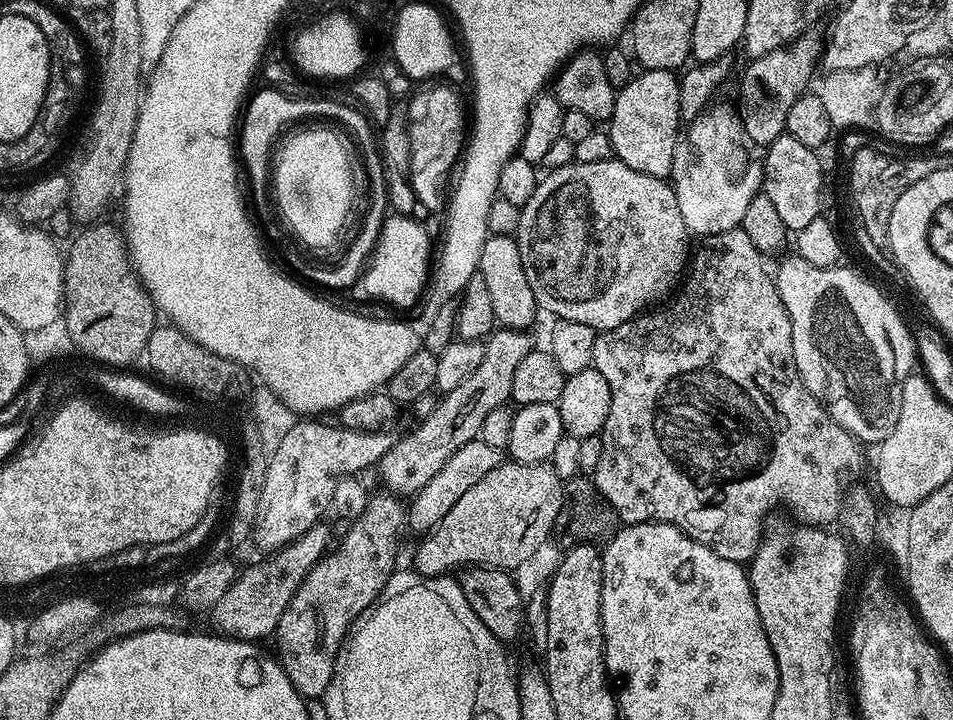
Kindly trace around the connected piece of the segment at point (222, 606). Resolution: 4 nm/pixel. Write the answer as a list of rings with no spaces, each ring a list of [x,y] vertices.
[[[321,522],[308,528],[279,552],[260,558],[264,560],[250,565],[245,572],[243,569],[230,590],[226,590],[226,594],[222,594],[222,598],[218,598],[216,605],[210,609],[212,624],[216,627],[213,629],[219,635],[231,636],[233,640],[260,642],[263,641],[263,636],[271,637],[308,571],[330,551],[328,543],[332,540],[332,532],[326,524]]]

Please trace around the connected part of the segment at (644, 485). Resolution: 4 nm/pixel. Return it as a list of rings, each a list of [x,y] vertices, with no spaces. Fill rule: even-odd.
[[[742,227],[726,230],[724,233],[716,233],[713,236],[703,237],[699,241],[701,243],[695,245],[694,251],[690,256],[690,263],[686,268],[686,275],[682,280],[682,287],[675,293],[676,301],[673,304],[665,303],[665,308],[657,307],[655,310],[645,311],[643,314],[635,316],[633,320],[622,322],[622,326],[614,326],[610,330],[600,332],[594,342],[593,358],[591,367],[598,370],[598,374],[602,374],[602,378],[606,378],[606,386],[610,386],[610,414],[604,423],[604,429],[599,432],[602,440],[602,458],[598,464],[598,468],[594,475],[598,490],[602,490],[602,494],[606,498],[606,502],[610,502],[610,506],[614,506],[614,510],[618,510],[621,521],[625,525],[630,524],[672,524],[676,528],[681,528],[683,532],[687,532],[690,538],[694,538],[698,542],[702,542],[710,550],[714,550],[714,554],[718,554],[722,558],[730,558],[730,562],[735,564],[744,564],[751,561],[752,556],[758,550],[760,545],[760,537],[766,528],[766,519],[764,515],[781,500],[782,503],[788,504],[788,508],[793,512],[795,519],[801,524],[809,526],[828,526],[833,519],[839,517],[840,511],[845,498],[846,488],[840,485],[840,479],[844,476],[844,471],[856,472],[864,464],[864,452],[861,441],[855,440],[846,430],[842,430],[842,426],[838,426],[838,422],[834,422],[834,418],[830,418],[827,408],[821,401],[816,400],[810,394],[810,390],[806,390],[806,386],[802,382],[800,372],[796,368],[796,359],[794,358],[794,342],[792,341],[792,323],[790,322],[790,314],[786,314],[786,306],[782,302],[782,298],[776,289],[776,282],[770,268],[764,265],[766,260],[765,253],[759,252],[754,246],[754,242],[750,242],[750,234],[746,234],[746,230]]]

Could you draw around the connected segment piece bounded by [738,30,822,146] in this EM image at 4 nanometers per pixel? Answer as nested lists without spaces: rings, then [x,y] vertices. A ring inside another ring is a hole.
[[[809,30],[783,48],[770,50],[770,54],[762,54],[762,58],[745,63],[744,73],[740,76],[738,113],[740,127],[747,139],[749,136],[754,143],[767,146],[774,142],[774,138],[785,135],[786,114],[790,114],[790,106],[809,91],[818,70],[816,64],[818,68],[821,60],[822,36],[820,40],[816,30]]]

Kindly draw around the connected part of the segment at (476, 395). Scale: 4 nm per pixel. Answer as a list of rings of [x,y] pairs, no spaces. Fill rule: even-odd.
[[[497,327],[492,335],[483,341],[484,353],[482,362],[478,362],[478,370],[454,386],[454,390],[443,393],[439,397],[436,409],[425,420],[419,421],[413,432],[397,439],[382,454],[378,465],[380,480],[389,493],[401,498],[412,498],[418,493],[434,474],[442,470],[447,460],[466,443],[477,439],[485,421],[492,410],[505,406],[512,400],[514,386],[514,370],[522,363],[526,354],[534,351],[534,344],[527,331],[519,328]]]

